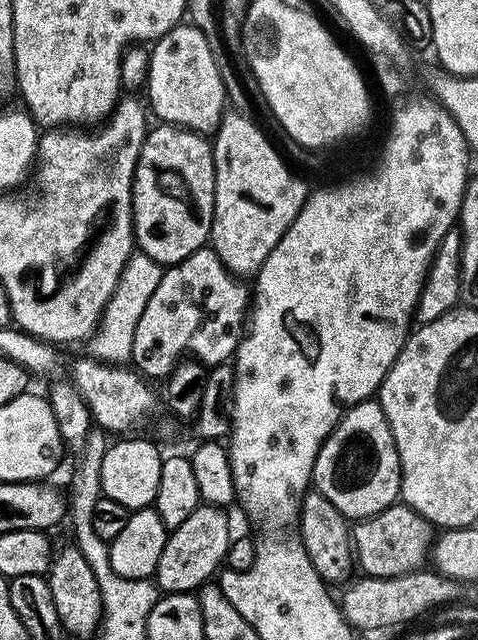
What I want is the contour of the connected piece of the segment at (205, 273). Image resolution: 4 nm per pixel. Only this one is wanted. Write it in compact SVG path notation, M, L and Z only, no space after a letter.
M209 245L184 257L184 261L167 266L162 272L156 291L152 293L140 316L140 321L137 322L131 353L133 366L147 380L162 381L173 374L176 364L186 356L197 359L210 369L220 363L230 363L237 352L238 344L242 342L244 328L248 323L248 308L252 303L251 292L242 283L245 282L231 275L214 248Z

